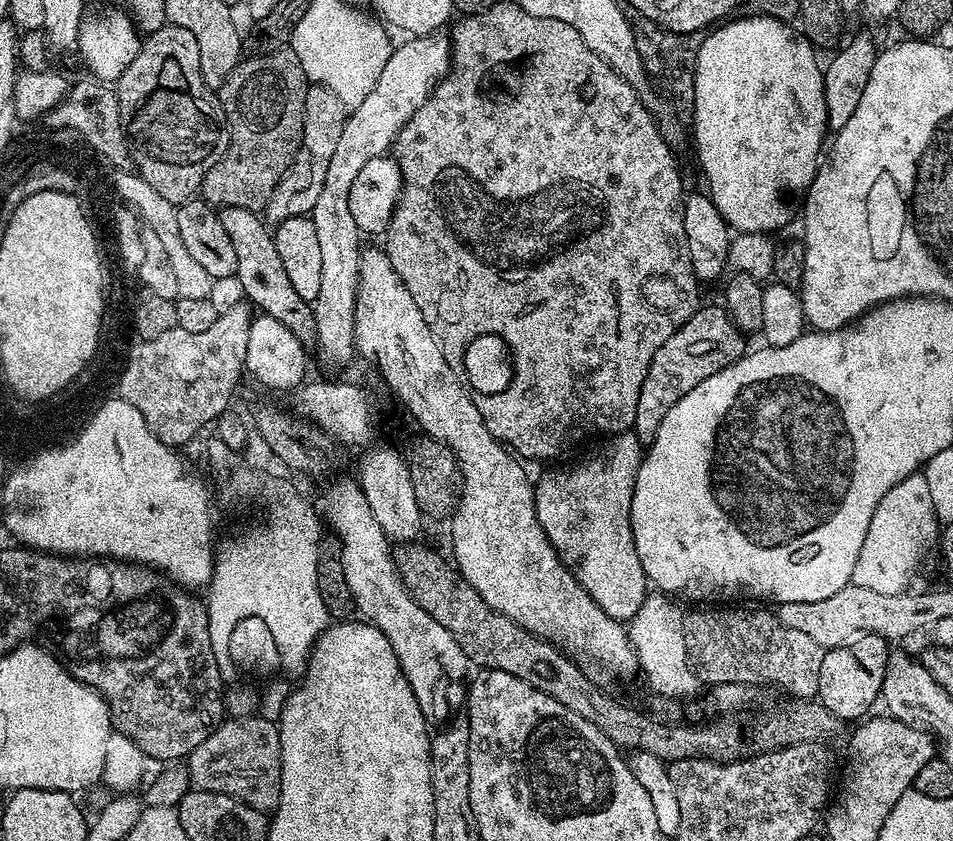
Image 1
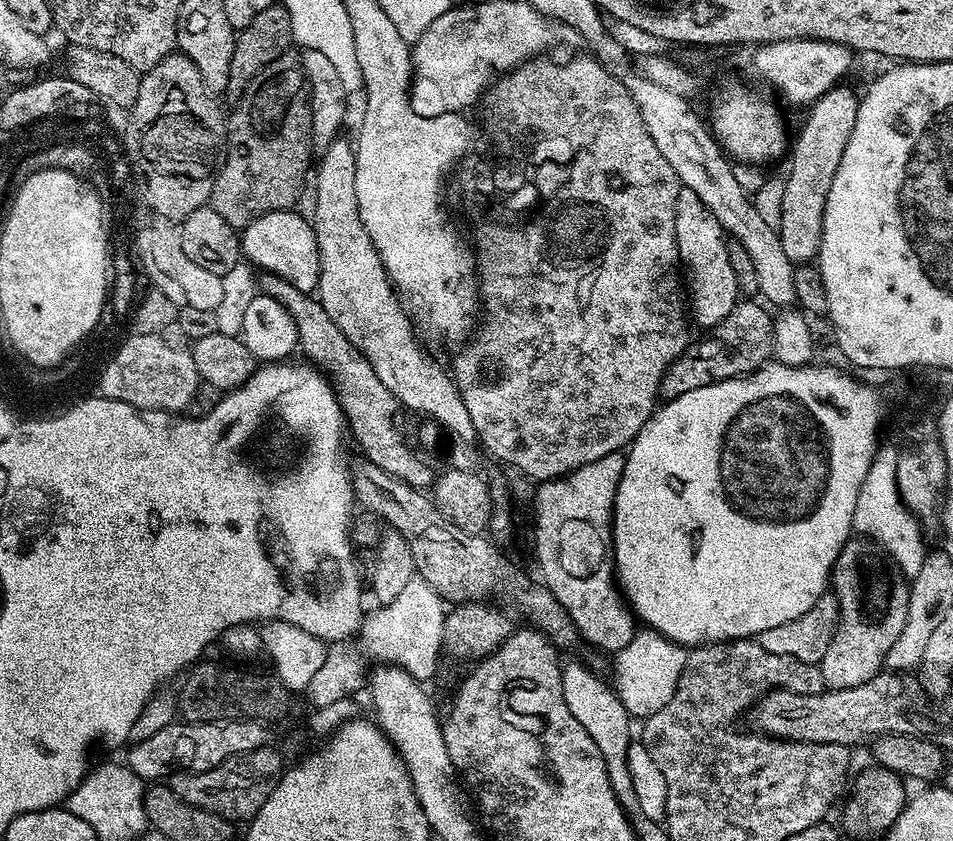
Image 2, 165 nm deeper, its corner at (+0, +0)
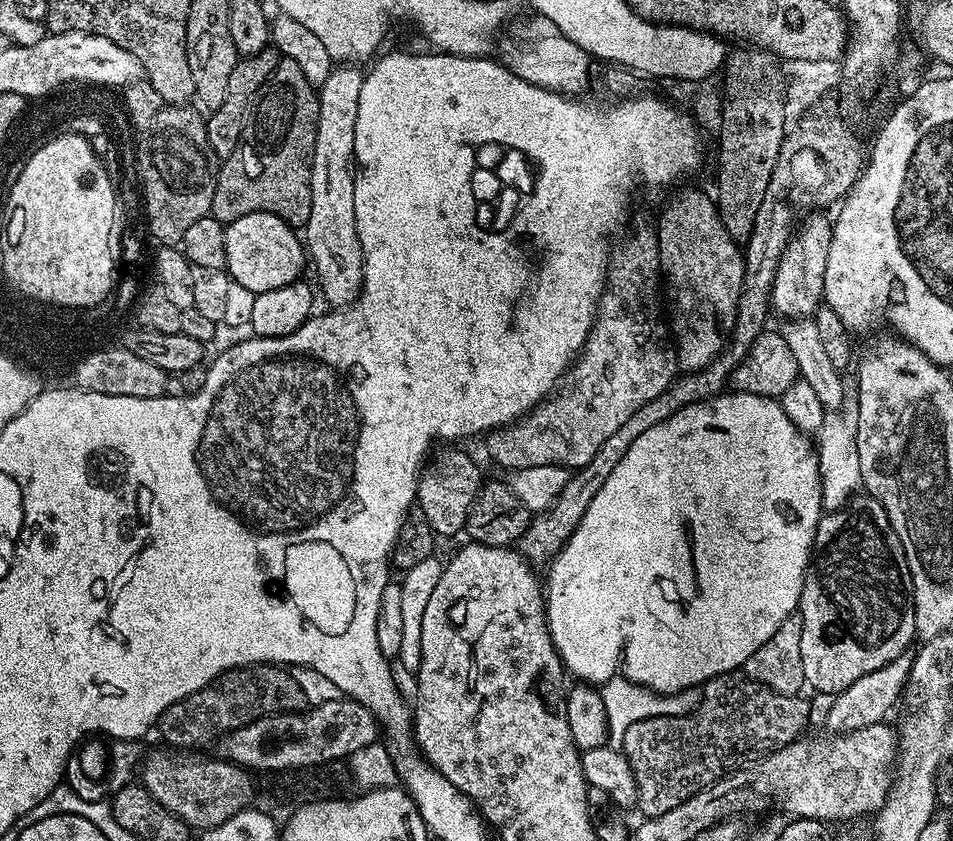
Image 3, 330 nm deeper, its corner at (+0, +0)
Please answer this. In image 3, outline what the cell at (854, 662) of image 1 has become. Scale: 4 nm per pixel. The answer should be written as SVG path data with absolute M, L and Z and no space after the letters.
M856 494L833 512L824 512L816 527L816 537L812 543L812 551L808 562L808 568L804 572L802 582L802 594L800 595L800 607L798 615L801 618L801 660L805 675L805 685L816 692L828 692L835 694L846 690L846 686L854 686L862 674L870 674L870 670L878 670L878 666L886 666L894 662L904 652L909 651L908 643L916 636L916 615L914 614L914 602L912 601L912 579L910 578L910 566L906 562L906 554L902 550L902 542L898 542L898 534L894 534L894 526L890 526L890 518L886 518L886 510L873 496Z

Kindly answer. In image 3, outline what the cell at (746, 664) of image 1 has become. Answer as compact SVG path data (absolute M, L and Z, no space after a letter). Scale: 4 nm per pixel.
M726 672L704 683L700 702L692 712L681 716L642 718L642 722L634 722L634 726L626 730L622 751L628 757L630 770L634 770L636 775L636 803L639 811L644 811L645 817L666 814L666 810L674 810L674 806L686 802L686 798L696 792L708 788L717 780L725 779L732 774L728 772L742 767L747 760L756 762L779 753L784 747L787 749L795 745L801 739L800 731L808 724L808 708L800 699L799 695L784 696L773 692L743 674Z

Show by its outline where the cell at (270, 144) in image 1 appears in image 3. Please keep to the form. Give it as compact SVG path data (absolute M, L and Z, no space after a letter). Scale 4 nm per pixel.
M283 58L266 78L266 82L256 92L256 99L248 109L248 119L240 135L234 154L230 154L219 165L214 186L214 202L211 216L227 226L246 214L274 214L293 226L303 226L310 218L310 198L312 187L312 163L314 162L314 138L318 134L318 106L320 97L317 89L302 74L302 69L293 60Z

